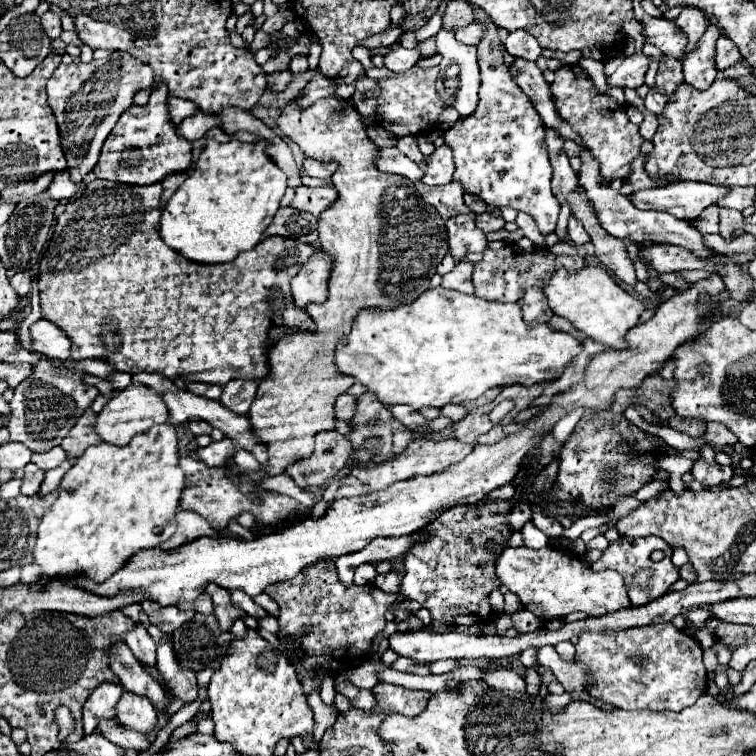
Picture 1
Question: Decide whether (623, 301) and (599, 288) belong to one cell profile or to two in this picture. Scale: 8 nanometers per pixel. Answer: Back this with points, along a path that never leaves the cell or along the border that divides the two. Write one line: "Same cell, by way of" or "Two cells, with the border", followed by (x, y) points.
Same cell, by way of (607, 303)

